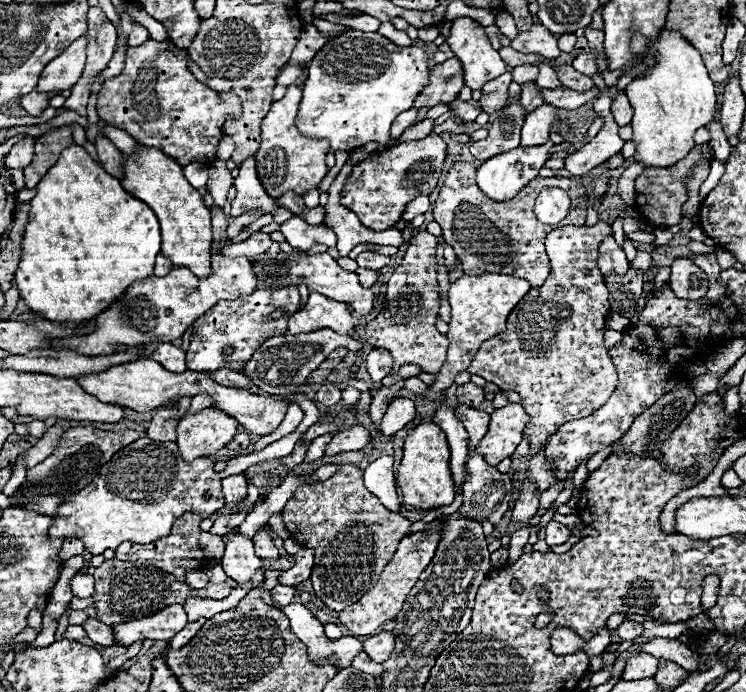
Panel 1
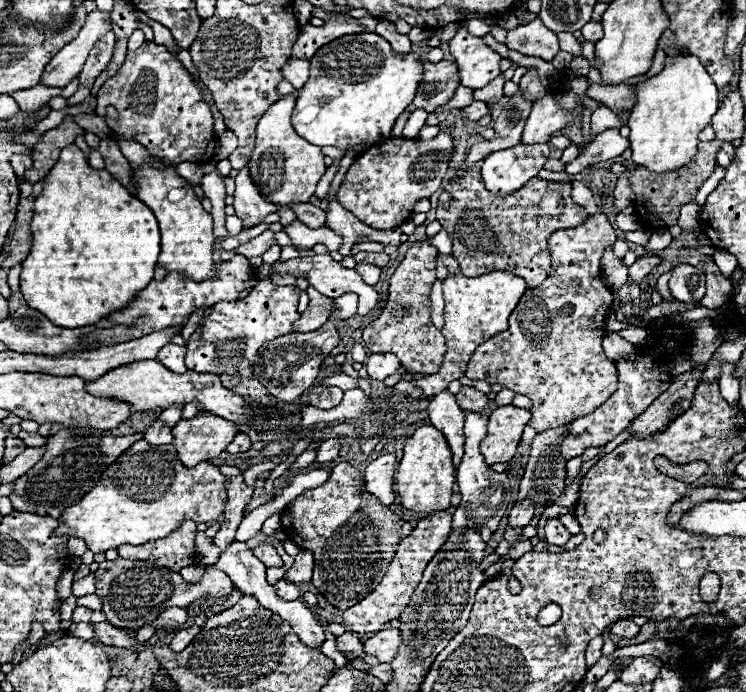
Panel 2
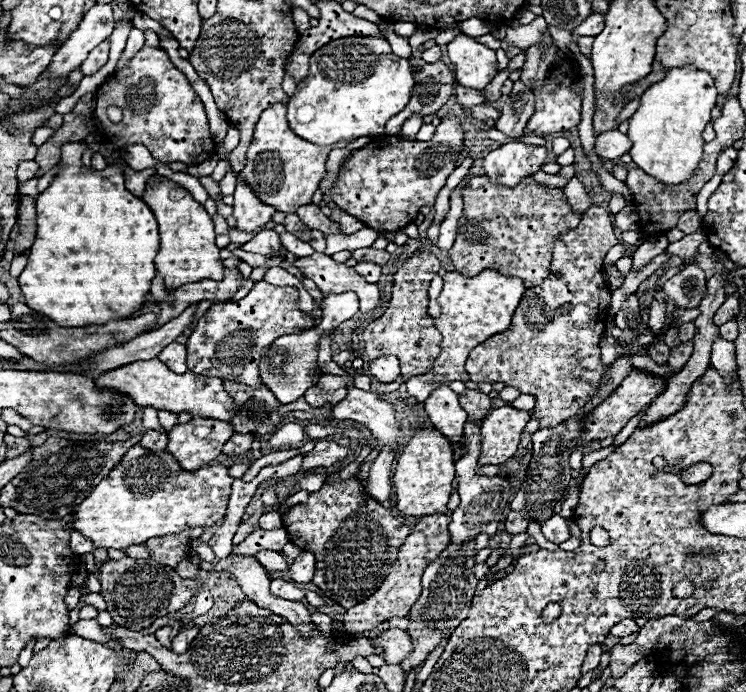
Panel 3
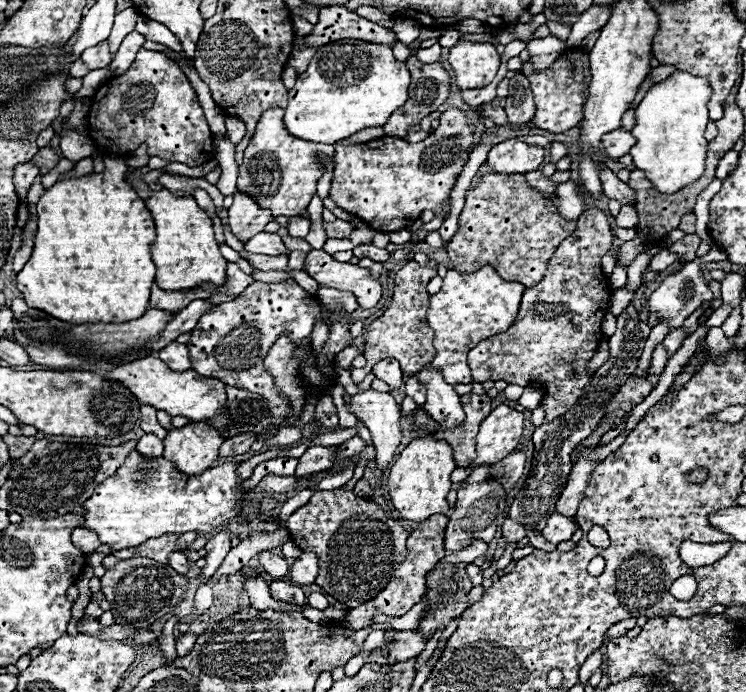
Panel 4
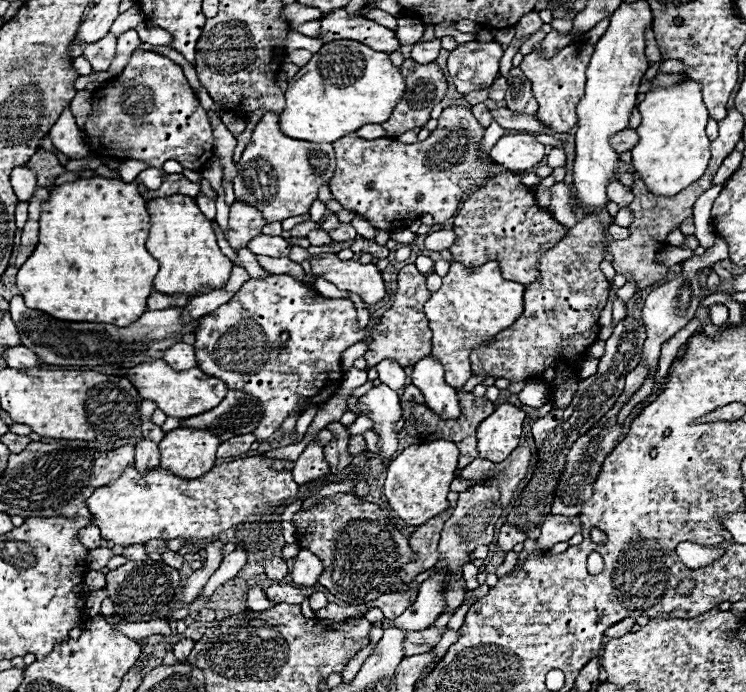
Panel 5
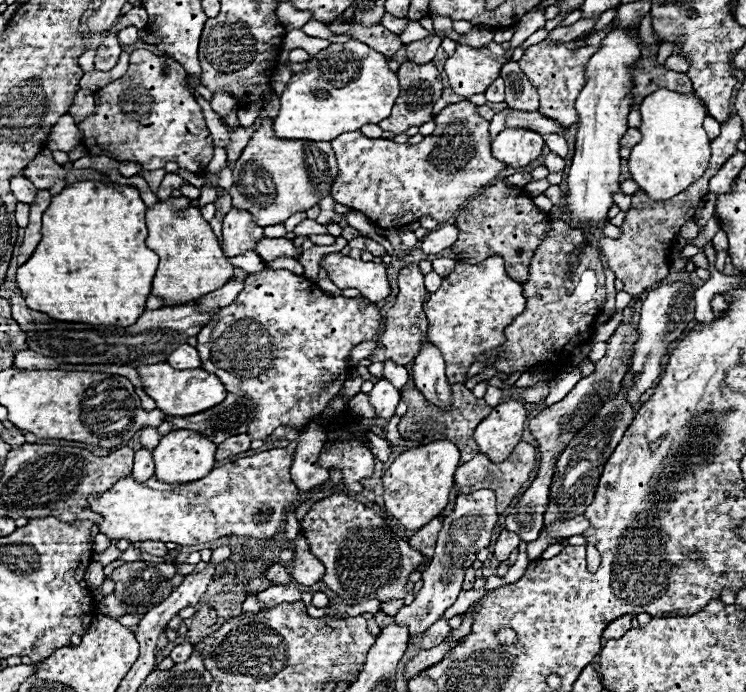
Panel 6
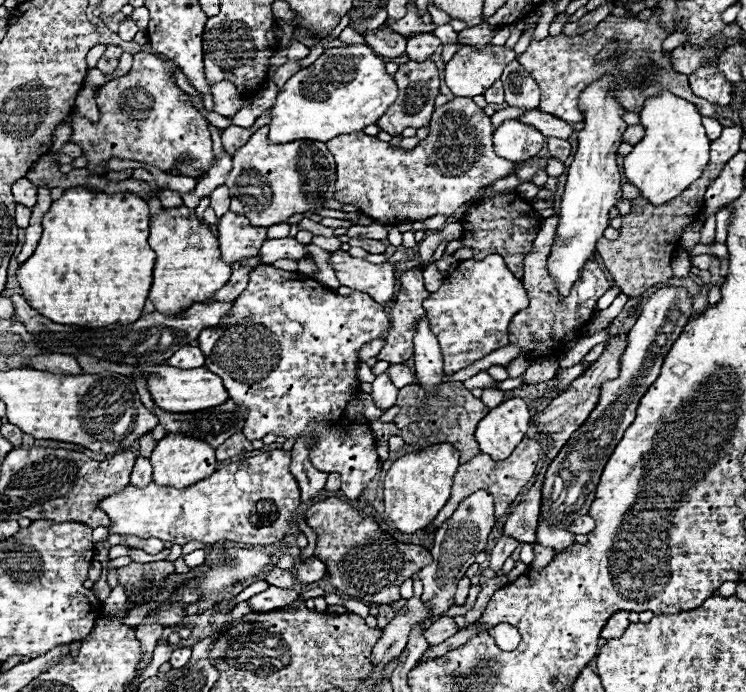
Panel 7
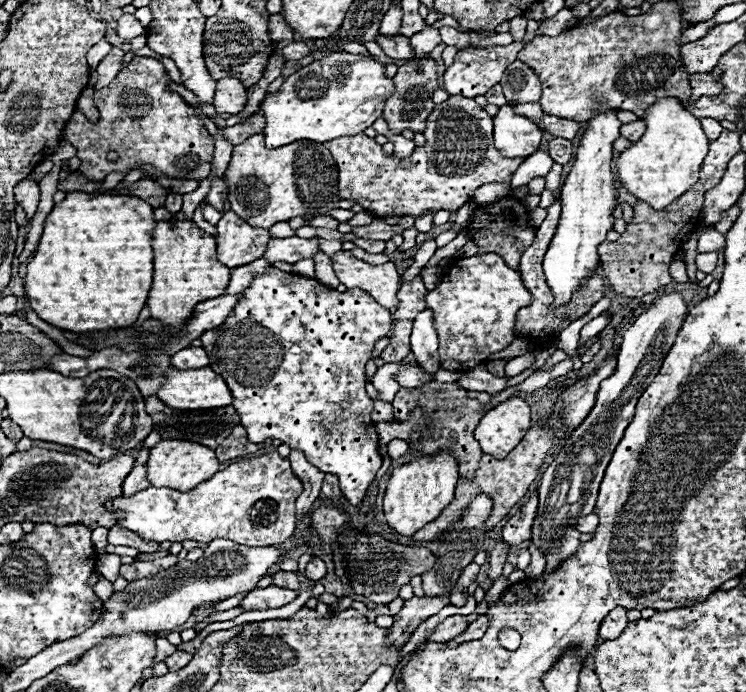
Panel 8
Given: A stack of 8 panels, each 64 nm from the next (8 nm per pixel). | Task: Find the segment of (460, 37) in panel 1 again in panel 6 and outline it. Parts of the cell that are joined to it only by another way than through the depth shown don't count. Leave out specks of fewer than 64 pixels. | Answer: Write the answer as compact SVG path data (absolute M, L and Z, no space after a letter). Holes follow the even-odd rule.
M490 42L482 48L458 44L444 68L452 90L464 98L486 92L486 88L500 76L504 54L506 50L496 42Z

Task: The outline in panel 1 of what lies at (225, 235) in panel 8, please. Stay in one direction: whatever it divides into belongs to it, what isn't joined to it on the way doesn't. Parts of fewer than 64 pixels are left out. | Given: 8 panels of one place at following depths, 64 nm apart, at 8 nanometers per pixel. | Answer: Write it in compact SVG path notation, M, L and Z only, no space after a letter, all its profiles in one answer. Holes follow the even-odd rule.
M250 156L240 164L240 174L236 176L234 186L236 186L236 198L232 202L232 212L230 212L232 216L240 216L254 208L260 208L264 214L276 210L274 200L264 192L264 186L260 184L254 156Z

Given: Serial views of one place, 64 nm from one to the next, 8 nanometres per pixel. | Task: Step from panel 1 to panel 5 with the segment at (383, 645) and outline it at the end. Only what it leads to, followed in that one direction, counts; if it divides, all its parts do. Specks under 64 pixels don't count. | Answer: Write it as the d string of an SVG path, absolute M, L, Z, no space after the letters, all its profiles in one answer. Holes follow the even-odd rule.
M436 626L426 628L424 632L406 632L404 638L404 656L416 656L432 650L440 640L440 630Z

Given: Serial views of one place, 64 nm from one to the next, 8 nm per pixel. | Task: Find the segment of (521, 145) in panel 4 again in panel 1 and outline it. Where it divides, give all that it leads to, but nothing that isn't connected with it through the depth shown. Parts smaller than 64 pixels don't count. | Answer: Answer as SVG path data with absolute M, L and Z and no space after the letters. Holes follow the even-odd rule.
M546 142L534 148L514 148L510 152L492 156L478 166L476 184L490 200L512 200L524 184L536 178L546 162L546 154L554 144Z

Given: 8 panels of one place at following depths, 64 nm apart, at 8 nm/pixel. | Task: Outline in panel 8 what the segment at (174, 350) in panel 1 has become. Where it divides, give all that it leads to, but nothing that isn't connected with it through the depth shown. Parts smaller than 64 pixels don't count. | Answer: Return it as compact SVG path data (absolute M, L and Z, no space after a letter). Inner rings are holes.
M184 348L172 356L172 366L178 370L192 370L192 368L204 368L208 366L208 356L202 348Z

